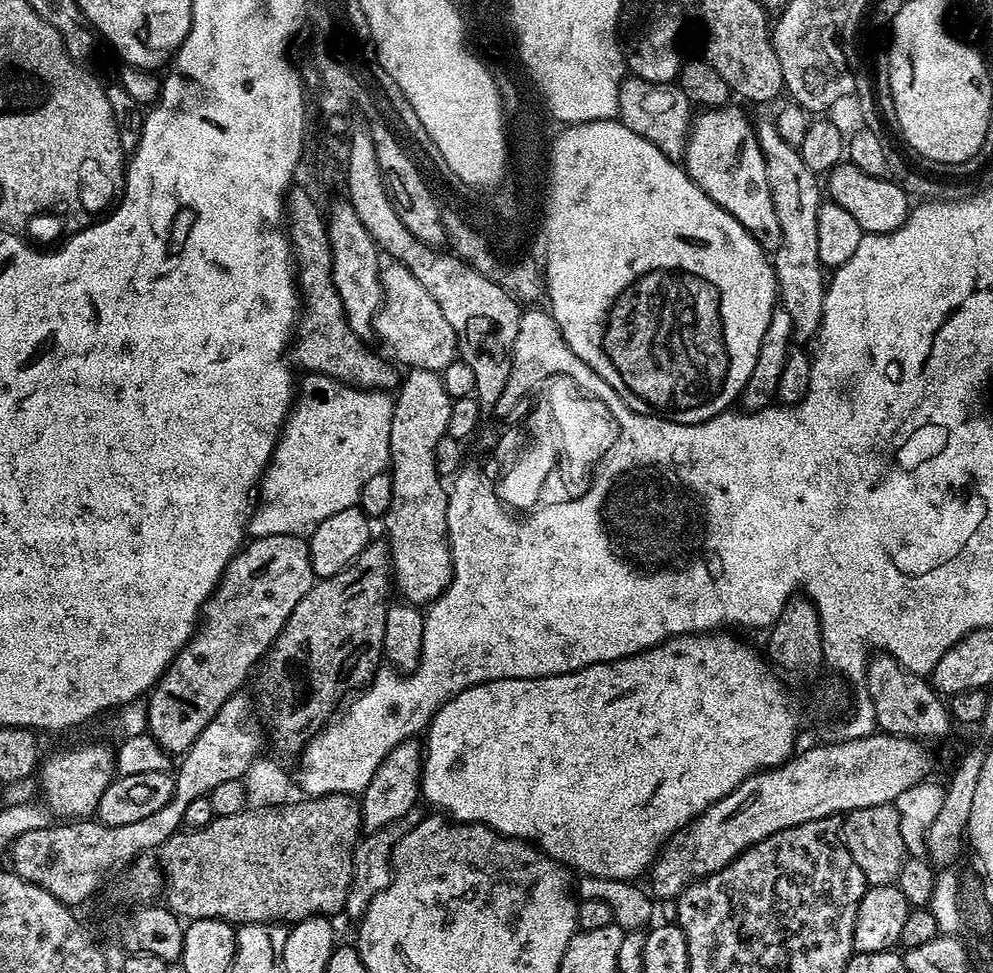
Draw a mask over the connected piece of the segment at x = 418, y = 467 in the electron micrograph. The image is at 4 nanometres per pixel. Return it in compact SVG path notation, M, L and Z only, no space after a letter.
M414 368L403 373L392 405L388 462L394 498L390 510L382 517L382 524L388 527L386 543L392 549L395 591L400 591L407 603L417 606L427 606L437 600L452 580L446 526L448 488L436 469L436 447L441 438L448 435L452 402L441 373Z

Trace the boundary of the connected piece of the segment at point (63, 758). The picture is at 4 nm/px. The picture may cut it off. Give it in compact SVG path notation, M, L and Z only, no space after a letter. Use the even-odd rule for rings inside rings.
M88 744L68 748L45 759L38 770L38 786L45 798L47 809L60 818L72 820L93 815L106 786L111 784L115 773L115 755L104 744Z

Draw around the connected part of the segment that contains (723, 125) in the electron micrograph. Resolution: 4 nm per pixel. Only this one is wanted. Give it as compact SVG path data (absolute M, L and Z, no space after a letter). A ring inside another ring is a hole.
M732 107L709 108L693 119L682 164L689 178L715 204L722 206L722 210L729 212L760 243L765 253L774 254L782 242L782 226L778 226L778 214L774 214L774 198L766 178L766 158L753 121L748 121L742 109Z

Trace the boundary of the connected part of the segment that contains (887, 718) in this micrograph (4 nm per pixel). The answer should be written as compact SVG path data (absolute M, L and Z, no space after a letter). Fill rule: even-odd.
M877 653L865 668L865 693L874 706L877 727L889 735L912 739L942 738L952 727L951 713L931 683L914 672L906 671L888 653Z

